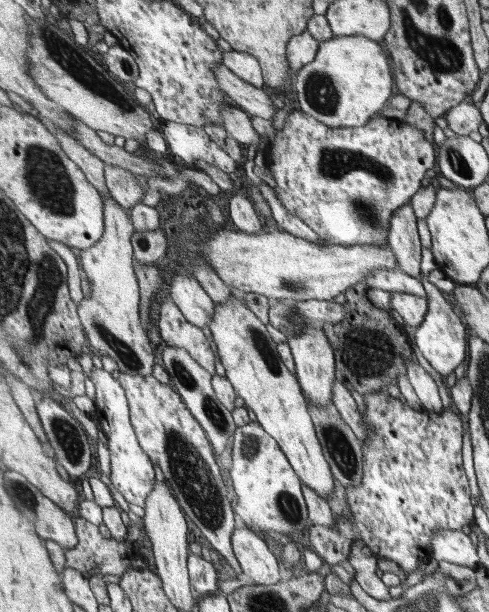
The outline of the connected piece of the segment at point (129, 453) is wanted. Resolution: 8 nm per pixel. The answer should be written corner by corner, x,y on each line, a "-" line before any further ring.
99,364
93,366
89,377
95,385
96,413
99,418
100,428
108,439
110,451
111,473
109,478
114,487
125,497
126,501
145,509
147,498
154,489
155,465
152,459
141,448
131,421
130,405
127,403
125,388
121,385
119,377
115,373
105,371

